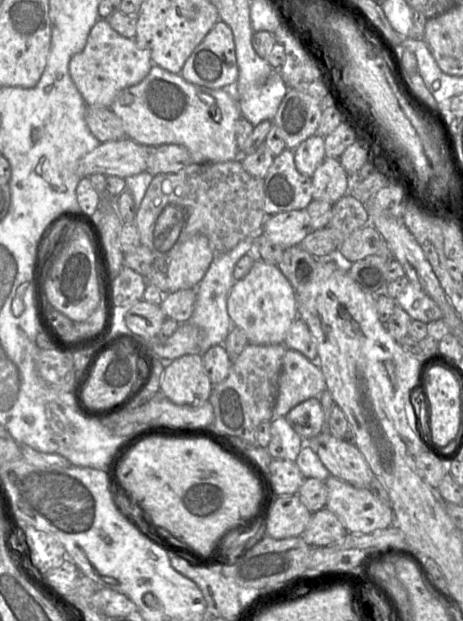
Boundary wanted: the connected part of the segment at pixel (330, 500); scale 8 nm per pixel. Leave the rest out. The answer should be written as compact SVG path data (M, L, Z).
M330 475L325 481L327 505L347 532L367 534L393 525L394 513L368 488L358 488Z

